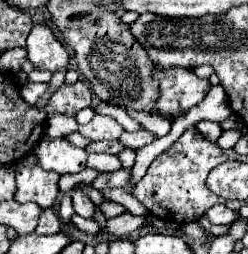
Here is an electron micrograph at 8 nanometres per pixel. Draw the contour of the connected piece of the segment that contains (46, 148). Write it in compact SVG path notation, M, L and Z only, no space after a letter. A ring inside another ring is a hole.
M54 139L54 141L40 141L34 149L40 167L46 171L56 171L58 175L72 175L86 167L88 153L84 149L78 149L70 145L66 139Z

